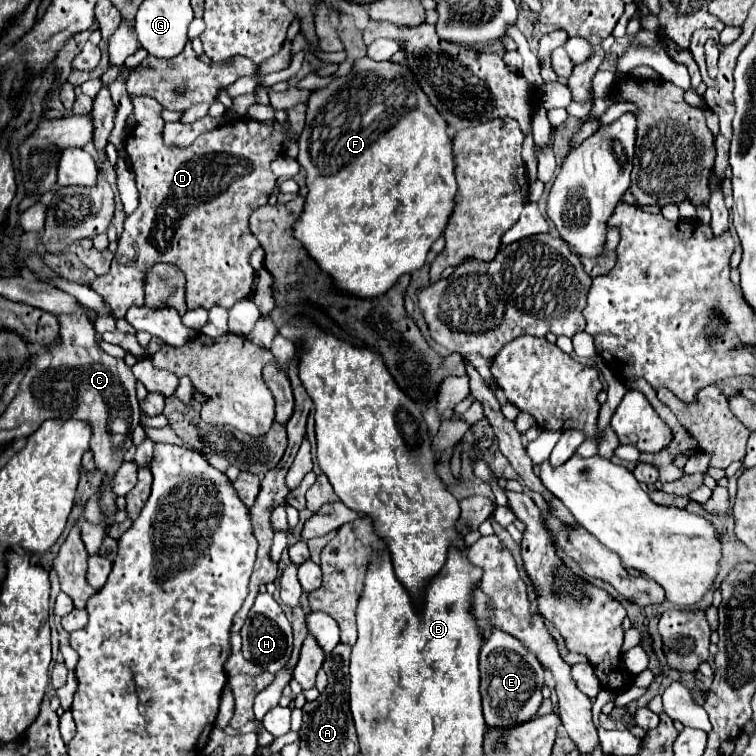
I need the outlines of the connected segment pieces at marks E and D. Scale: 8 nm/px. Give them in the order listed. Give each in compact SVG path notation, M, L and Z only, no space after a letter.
M494 630L480 650L480 676L484 718L490 728L518 726L538 714L538 708L542 706L544 668L518 638L512 638L502 630Z
M138 96L132 98L132 102L138 124L130 132L130 138L126 138L126 154L136 176L140 204L124 222L124 232L118 240L118 250L114 254L110 272L94 278L90 288L102 296L104 304L110 308L110 314L118 320L124 318L132 304L144 304L144 276L148 274L148 266L156 262L170 262L176 264L186 278L184 290L190 310L210 310L212 306L230 310L238 300L248 298L252 292L254 270L248 262L248 256L256 246L260 246L260 242L250 232L248 218L252 210L268 202L268 196L276 186L276 176L272 174L270 164L282 152L284 124L280 120L260 122L252 118L240 118L234 124L222 124L200 135L190 148L168 148L162 142L162 106L150 96Z

